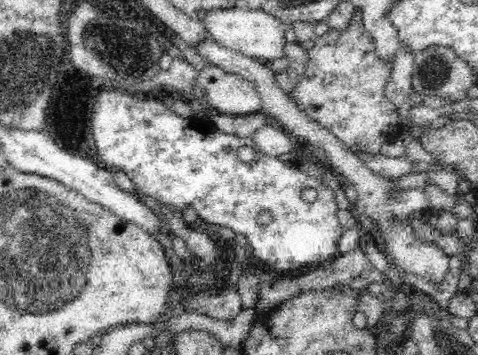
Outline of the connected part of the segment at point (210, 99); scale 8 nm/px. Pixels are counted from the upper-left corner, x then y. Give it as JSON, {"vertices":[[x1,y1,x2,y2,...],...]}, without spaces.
{"vertices":[[219,66,198,70,196,86,202,86,211,112,229,115,247,115,261,110,262,99,257,87,239,74]]}

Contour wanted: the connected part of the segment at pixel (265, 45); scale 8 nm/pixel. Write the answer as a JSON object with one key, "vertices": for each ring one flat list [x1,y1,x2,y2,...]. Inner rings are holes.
{"vertices":[[243,5,227,10,214,10,206,14,206,18,202,18,202,25,206,27,215,42,244,56,254,58,259,63,269,64,272,60,284,56,284,46,286,46,284,34,289,25,278,21,276,17,266,12,250,10]]}

